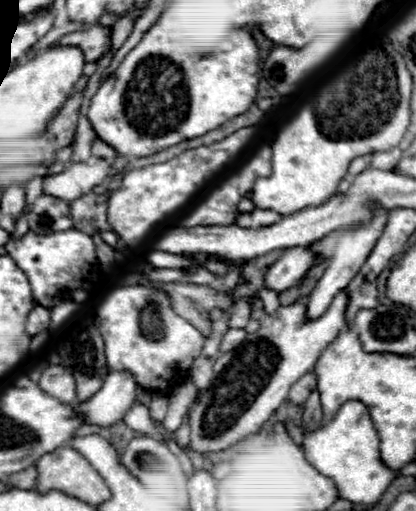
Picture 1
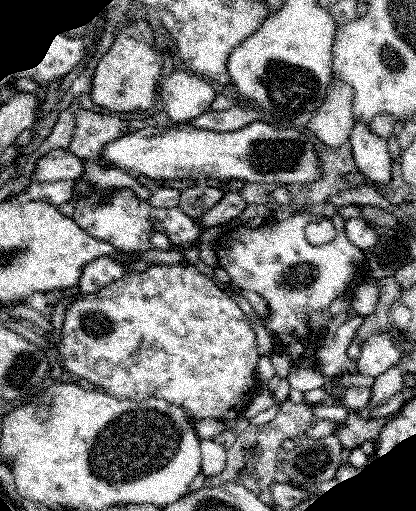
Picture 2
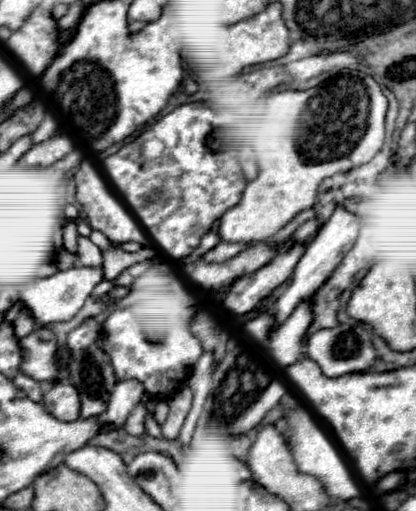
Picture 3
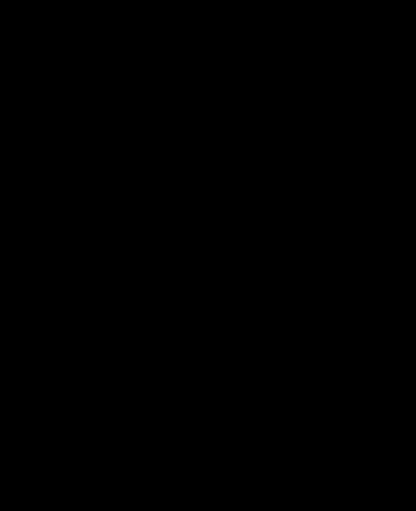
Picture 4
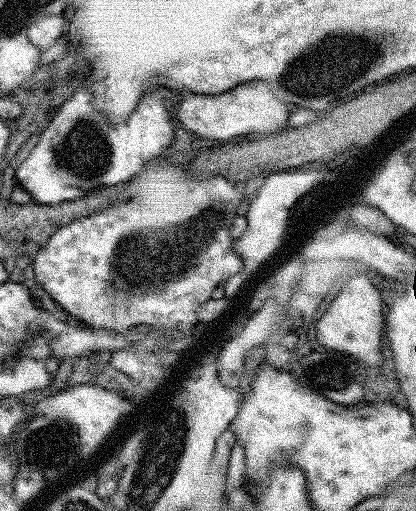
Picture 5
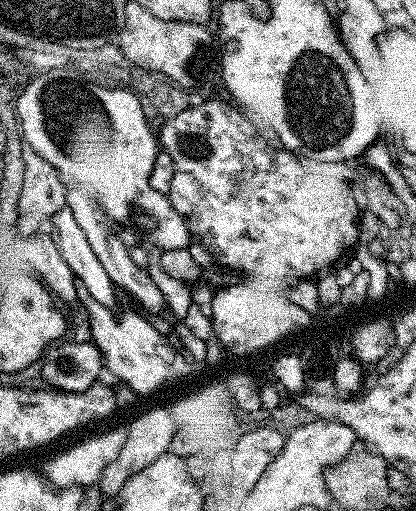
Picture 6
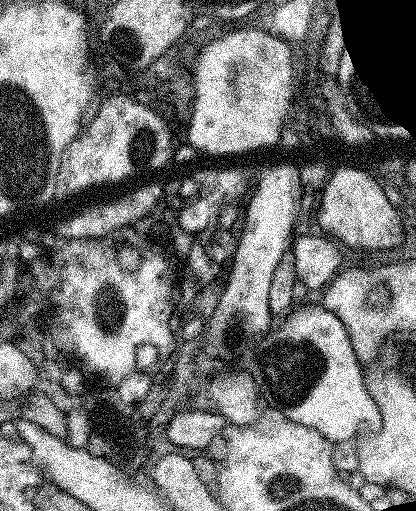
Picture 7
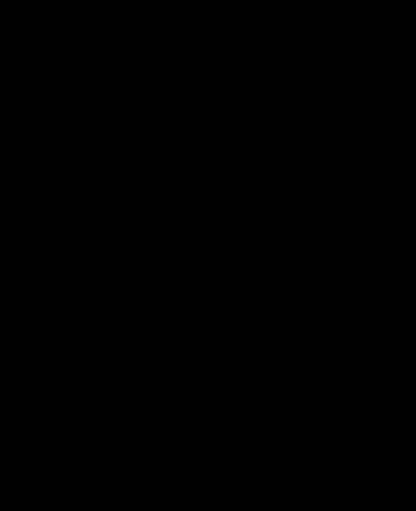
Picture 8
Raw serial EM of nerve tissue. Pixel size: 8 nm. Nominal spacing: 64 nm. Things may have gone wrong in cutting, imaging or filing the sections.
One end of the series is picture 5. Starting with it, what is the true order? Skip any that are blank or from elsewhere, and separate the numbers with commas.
5, 1, 3, 6, 2, 7

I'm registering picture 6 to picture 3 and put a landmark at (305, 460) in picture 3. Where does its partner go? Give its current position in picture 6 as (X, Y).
(112, 443)

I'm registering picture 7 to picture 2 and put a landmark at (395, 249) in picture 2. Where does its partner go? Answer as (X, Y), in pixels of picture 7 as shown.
(104, 421)

